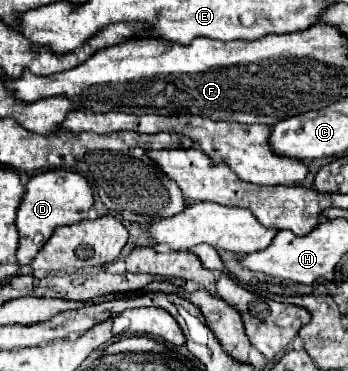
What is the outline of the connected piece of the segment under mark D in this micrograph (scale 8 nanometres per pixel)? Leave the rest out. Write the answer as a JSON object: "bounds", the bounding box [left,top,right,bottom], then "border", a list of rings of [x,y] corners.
{"bounds":[16,171,92,267],"border":[[[44,171],[30,177],[26,193],[18,207],[16,227],[20,233],[20,245],[16,251],[16,261],[20,267],[28,265],[42,245],[52,237],[54,229],[60,225],[74,225],[86,221],[88,209],[92,207],[92,189],[84,175],[74,171]]]}

